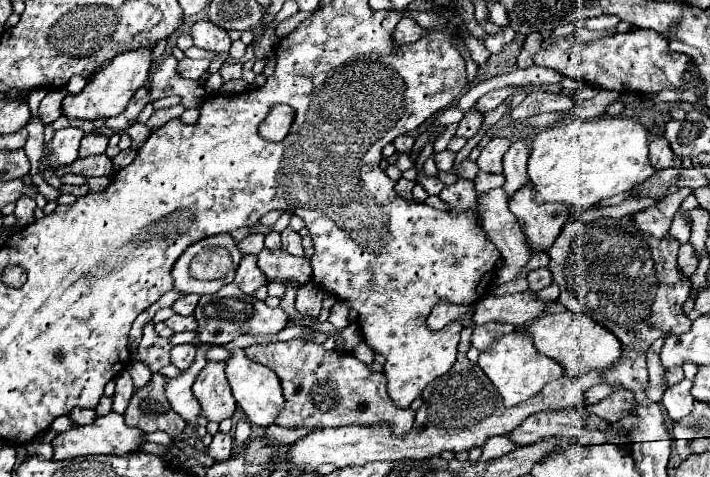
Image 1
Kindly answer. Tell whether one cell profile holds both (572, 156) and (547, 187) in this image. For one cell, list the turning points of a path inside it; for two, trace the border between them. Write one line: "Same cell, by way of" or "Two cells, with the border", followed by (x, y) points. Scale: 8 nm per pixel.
Same cell, by way of (550, 188)

